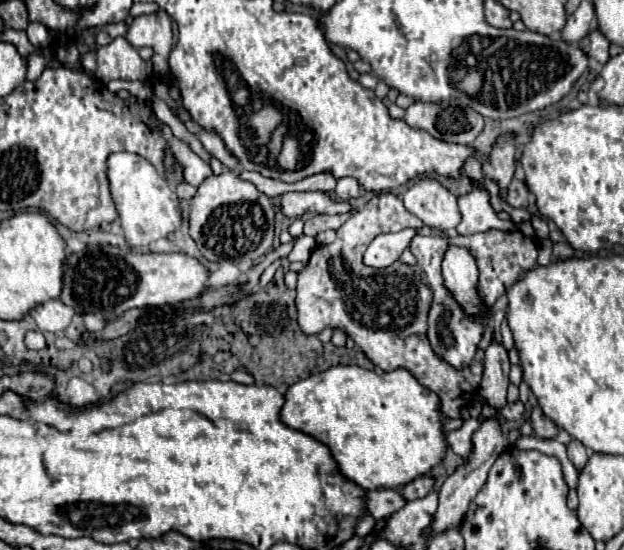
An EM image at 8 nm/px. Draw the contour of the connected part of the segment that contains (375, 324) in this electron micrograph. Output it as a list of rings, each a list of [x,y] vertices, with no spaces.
[[[374,195],[362,211],[356,211],[336,231],[336,241],[320,249],[316,247],[308,259],[308,265],[298,271],[298,325],[306,331],[306,335],[316,335],[324,327],[342,329],[382,371],[388,373],[398,367],[410,371],[422,387],[440,397],[440,413],[444,417],[460,417],[460,409],[468,405],[480,385],[482,363],[472,363],[468,369],[458,371],[430,349],[426,319],[432,303],[432,291],[424,285],[424,277],[420,273],[400,261],[386,269],[372,269],[362,263],[364,251],[376,235],[420,225],[420,219],[408,213],[396,195]]]

